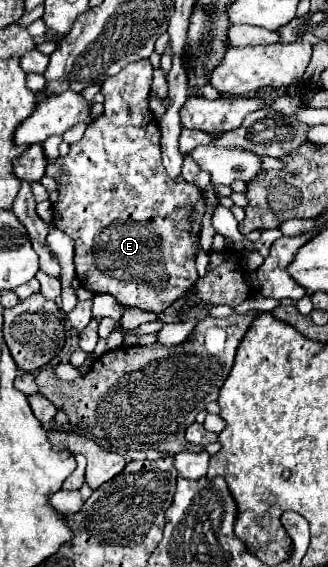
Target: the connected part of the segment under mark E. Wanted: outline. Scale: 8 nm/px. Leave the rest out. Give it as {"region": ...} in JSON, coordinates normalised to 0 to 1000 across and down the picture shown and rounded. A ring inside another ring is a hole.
{"region":[[[421,108],[378,118],[360,132],[311,150],[317,199],[293,206],[256,242],[213,256],[201,277],[140,295],[140,309],[177,316],[183,302],[207,309],[207,326],[177,326],[183,347],[159,362],[165,400],[213,414],[232,429],[232,489],[250,506],[280,517],[329,517],[372,541],[421,541],[439,549],[494,552],[530,531],[573,520],[591,506],[604,418],[616,383],[628,376],[622,337],[555,312],[512,312],[488,280],[488,228],[476,206],[451,192],[451,168],[463,153],[457,108]]]}

